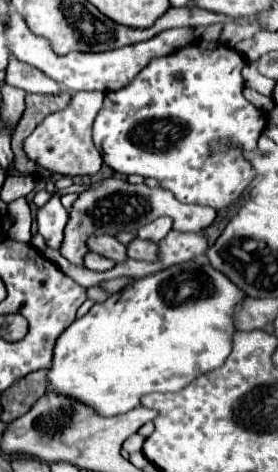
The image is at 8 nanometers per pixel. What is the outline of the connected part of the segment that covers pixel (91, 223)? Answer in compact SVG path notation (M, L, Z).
M109 178L105 182L95 184L93 190L79 194L75 200L69 222L65 228L65 240L61 254L77 266L83 266L83 256L87 252L85 240L91 234L111 234L117 236L119 232L137 232L141 226L153 222L159 216L171 216L173 218L173 230L179 232L203 232L213 220L215 220L215 210L209 206L193 206L193 204L183 204L179 202L173 192L163 190L163 188L149 188L145 184L133 186L123 180Z

